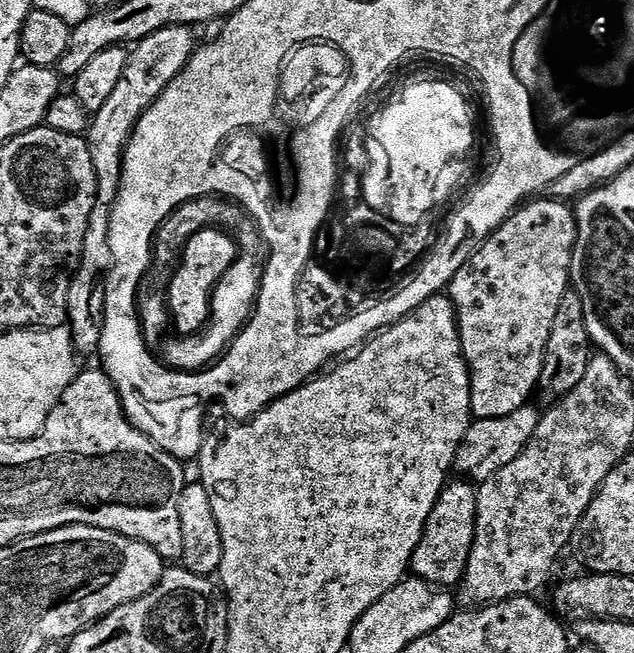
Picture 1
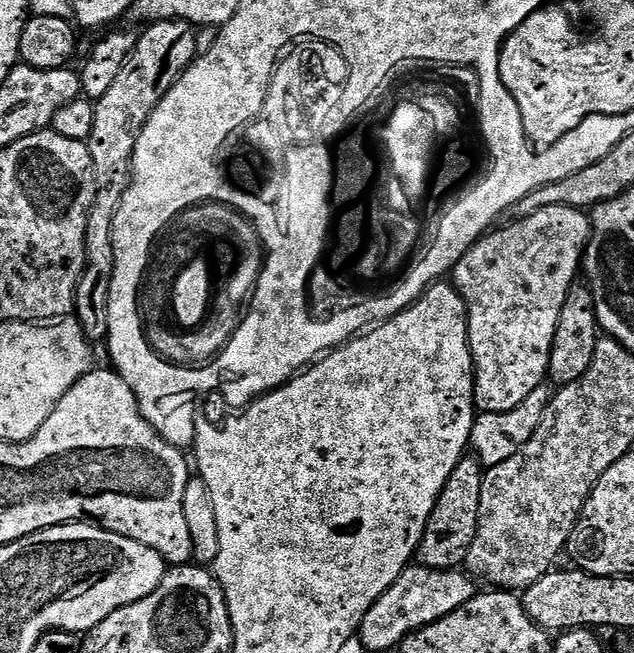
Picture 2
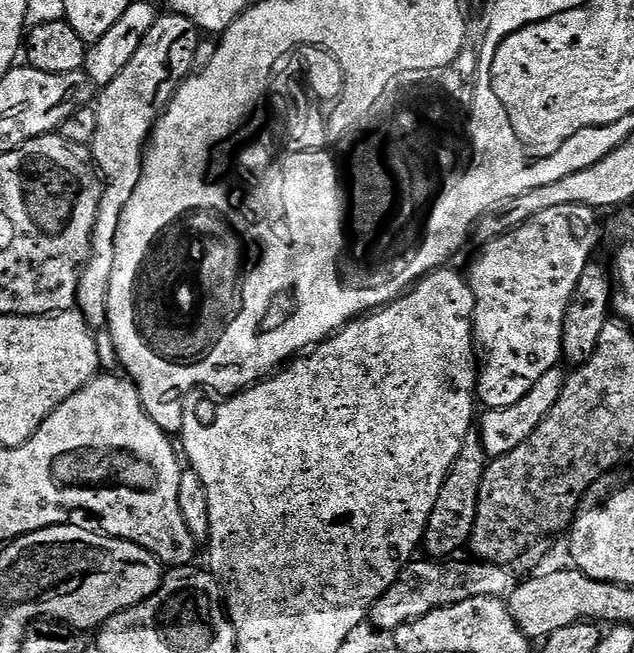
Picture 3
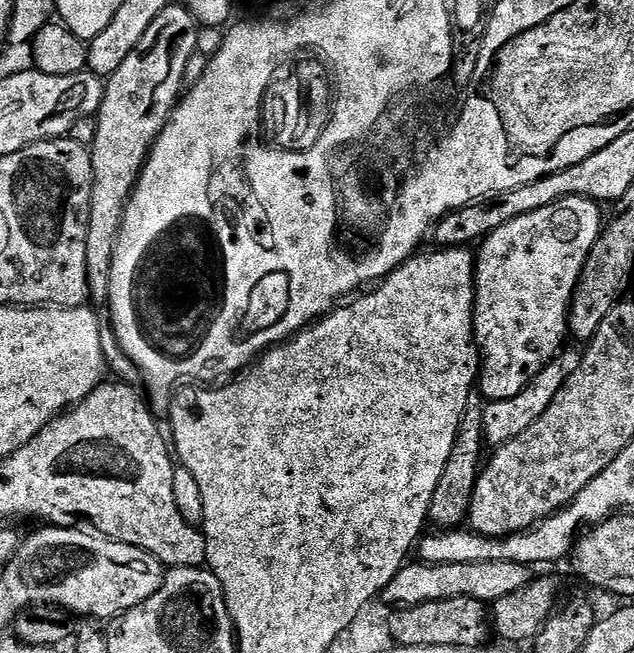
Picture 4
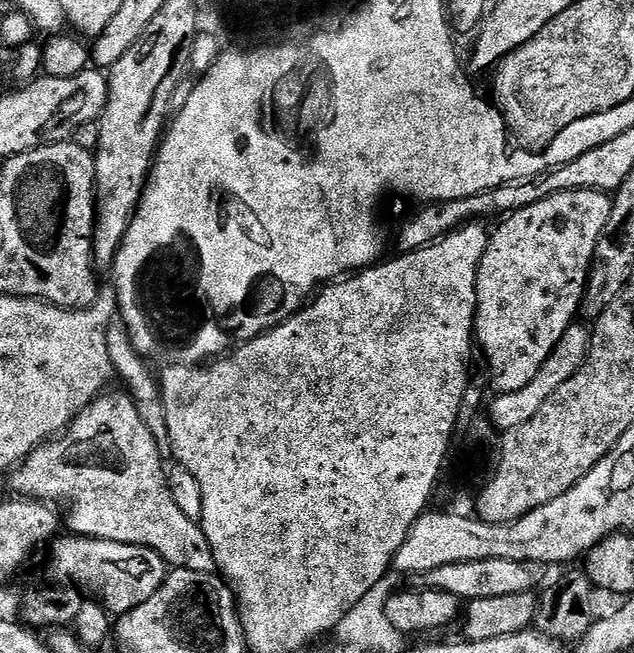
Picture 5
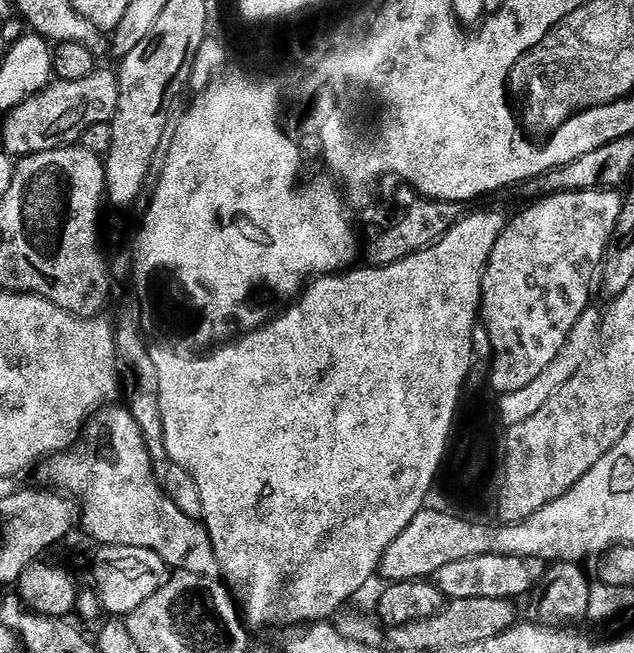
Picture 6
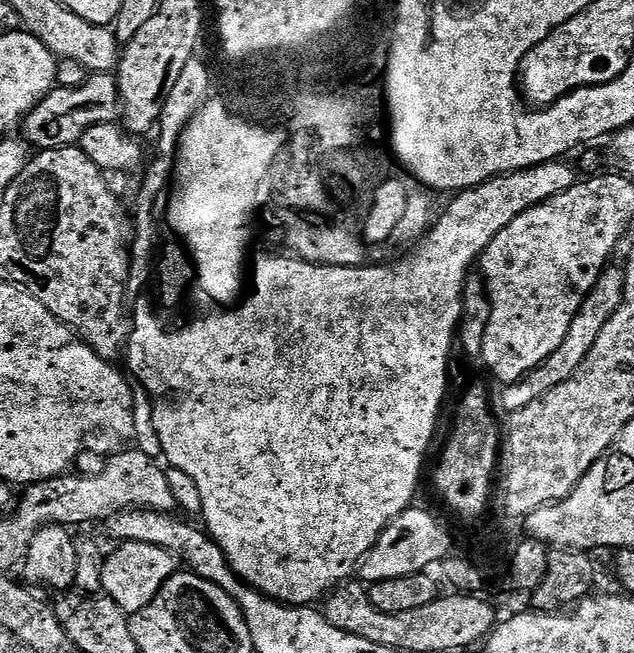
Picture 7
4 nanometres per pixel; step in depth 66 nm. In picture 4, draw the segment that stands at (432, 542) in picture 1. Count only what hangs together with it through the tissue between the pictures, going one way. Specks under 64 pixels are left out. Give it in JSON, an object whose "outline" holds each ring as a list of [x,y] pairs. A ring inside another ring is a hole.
{"outline":[[[472,391],[466,410],[462,414],[462,422],[458,426],[458,434],[454,438],[454,450],[450,450],[450,462],[446,462],[446,470],[442,470],[442,478],[438,478],[438,490],[434,490],[434,498],[428,511],[428,519],[433,525],[436,523],[437,529],[456,530],[468,519],[470,502],[474,498],[474,486],[478,482],[482,471],[482,461],[485,459],[485,403],[479,391]]]}

